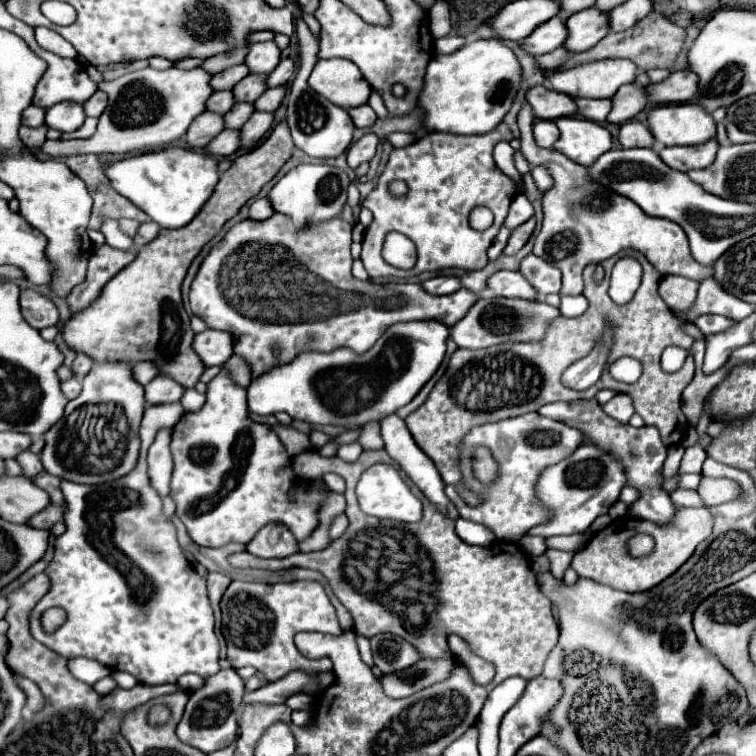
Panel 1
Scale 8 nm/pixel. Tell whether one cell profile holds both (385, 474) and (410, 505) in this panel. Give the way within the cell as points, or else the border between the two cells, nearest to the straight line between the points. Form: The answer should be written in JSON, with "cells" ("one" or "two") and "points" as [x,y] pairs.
{"cells":"one","points":[[401,488]]}

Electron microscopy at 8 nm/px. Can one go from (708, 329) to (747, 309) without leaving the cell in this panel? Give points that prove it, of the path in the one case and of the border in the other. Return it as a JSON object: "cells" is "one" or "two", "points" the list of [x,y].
{"cells":"two","points":[[694,324],[694,322],[700,316],[707,314],[724,316],[726,318],[734,320],[736,323]]}

